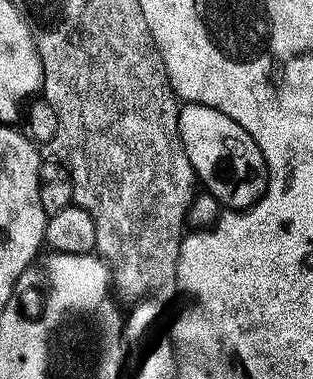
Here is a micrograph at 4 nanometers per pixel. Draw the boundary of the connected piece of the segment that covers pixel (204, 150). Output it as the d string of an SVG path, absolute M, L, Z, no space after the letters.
M186 103L181 108L178 124L197 182L201 186L203 183L206 186L203 188L214 195L215 201L223 208L247 211L249 207L255 207L264 197L270 174L264 153L260 153L260 145L252 141L242 125L232 121L232 117L224 117L224 113L199 103Z

